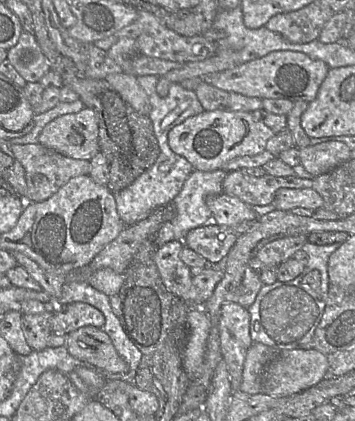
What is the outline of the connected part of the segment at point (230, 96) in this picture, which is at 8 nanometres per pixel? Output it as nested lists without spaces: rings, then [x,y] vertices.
[[[202,81],[195,89],[196,96],[206,111],[246,111],[253,112],[263,108],[262,99],[224,91],[208,81]]]

